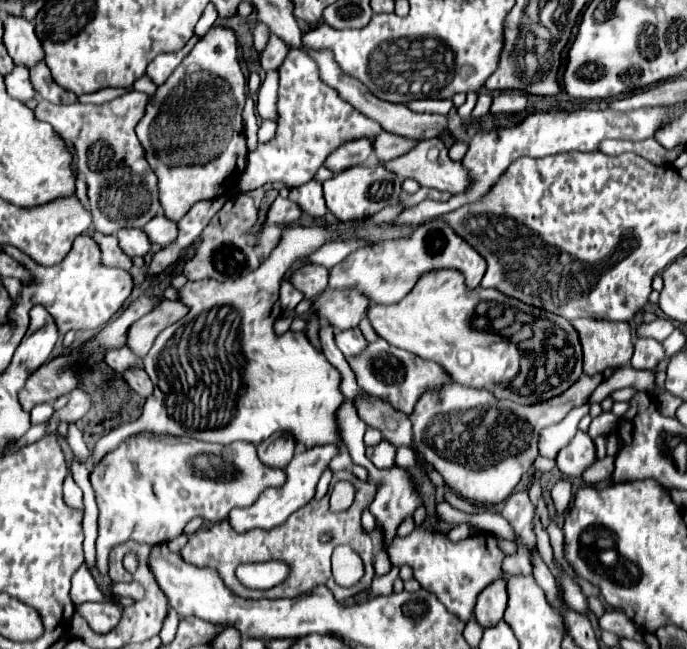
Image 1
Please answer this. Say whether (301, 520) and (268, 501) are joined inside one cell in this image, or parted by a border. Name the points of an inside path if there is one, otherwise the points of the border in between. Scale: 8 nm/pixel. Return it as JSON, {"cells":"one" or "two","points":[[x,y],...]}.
{"cells":"two","points":[[228,519],[229,524],[240,533],[248,532],[255,528],[270,530],[284,524],[293,512],[296,512],[314,499]]}

